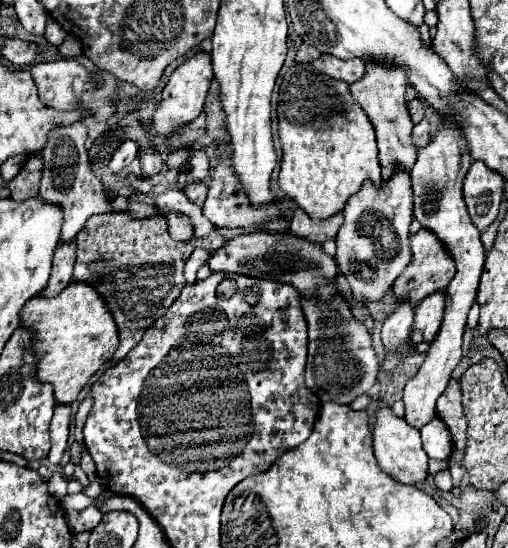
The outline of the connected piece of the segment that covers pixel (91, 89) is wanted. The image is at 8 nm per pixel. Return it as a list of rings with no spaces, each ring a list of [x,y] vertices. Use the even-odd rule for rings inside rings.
[[[76,59],[36,63],[36,65],[28,65],[28,71],[38,87],[42,103],[52,109],[74,109],[78,103],[84,103],[84,107],[98,119],[108,119],[110,115],[116,113],[116,103],[112,101],[112,97],[116,95],[118,79],[106,71],[90,73]]]

